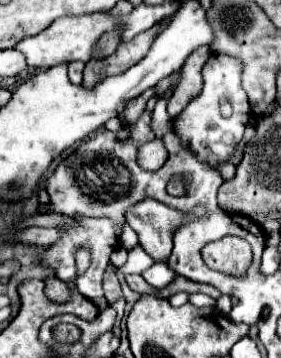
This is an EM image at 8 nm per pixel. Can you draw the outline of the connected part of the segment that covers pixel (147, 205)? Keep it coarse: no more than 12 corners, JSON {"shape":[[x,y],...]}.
{"shape":[[154,198],[126,210],[140,246],[166,262],[174,232],[206,210],[184,214]]}

